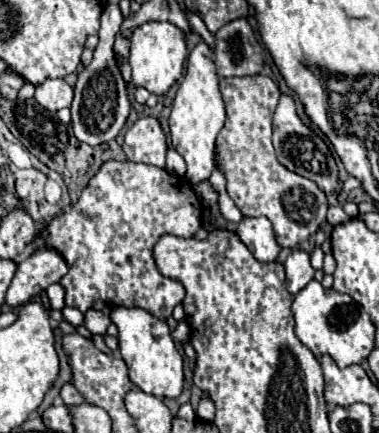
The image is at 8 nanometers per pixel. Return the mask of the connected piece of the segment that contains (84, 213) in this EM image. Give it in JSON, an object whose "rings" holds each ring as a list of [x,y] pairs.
{"rings":[[[106,161],[98,169],[98,173],[88,181],[80,199],[64,213],[56,215],[46,225],[46,247],[54,247],[58,251],[70,271],[66,277],[60,279],[64,287],[64,303],[68,307],[76,307],[82,313],[88,309],[98,309],[108,313],[112,307],[140,307],[152,313],[158,319],[166,319],[172,315],[174,305],[182,303],[186,291],[178,279],[164,277],[156,263],[154,263],[154,245],[162,235],[176,235],[176,237],[194,237],[196,231],[202,227],[202,209],[200,199],[194,193],[192,185],[184,177],[170,175],[166,169],[132,163],[132,161]]]}

